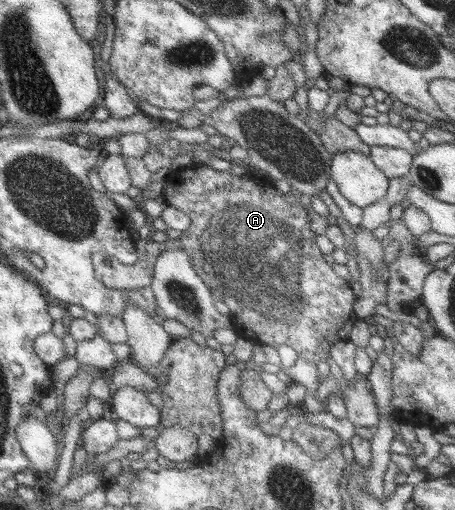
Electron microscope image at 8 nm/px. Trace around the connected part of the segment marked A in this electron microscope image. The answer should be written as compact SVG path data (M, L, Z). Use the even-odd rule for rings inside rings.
M208 165L187 167L187 170L181 173L181 179L181 187L173 191L171 198L168 193L166 193L166 196L168 197L170 204L185 211L188 215L191 215L191 218L193 219L191 228L188 231L183 232L178 240L168 239L161 245L158 245L158 243L154 241L148 242L147 240L140 243L138 247L139 260L134 265L125 264L117 257L109 255L106 252L95 253L95 269L98 277L100 277L100 281L104 281L106 285L111 286L114 290L122 290L124 292L141 291L142 289L150 288L154 282L155 267L157 266L159 255L165 251L174 249L176 245L176 248L190 252L193 257L197 259L204 281L212 287L216 298L223 300L231 308L231 317L234 321L235 330L240 337L254 341L255 343L261 342L262 344L267 344L268 346L276 348L280 347L280 345L288 345L296 350L300 357L316 365L322 363L322 361L333 358L332 348L334 348L334 345L340 341L350 340L352 331L354 331L354 327L356 327L356 321L360 320L355 313L355 306L359 301L359 298L356 297L352 285L350 285L344 277L340 277L340 275L336 273L334 265L328 263L326 254L322 253L322 249L320 249L320 245L318 245L318 234L312 231L312 215L308 213L308 208L302 206L299 197L294 196L294 194L278 195L272 182L268 179L266 180L265 178L260 178L256 175L235 175L231 171L220 171Z

